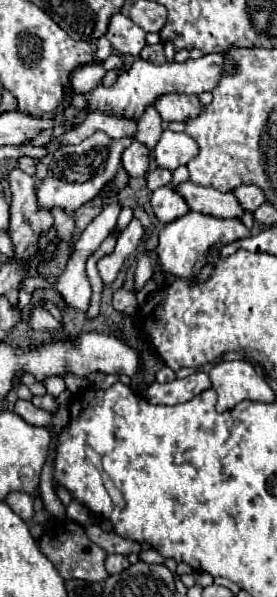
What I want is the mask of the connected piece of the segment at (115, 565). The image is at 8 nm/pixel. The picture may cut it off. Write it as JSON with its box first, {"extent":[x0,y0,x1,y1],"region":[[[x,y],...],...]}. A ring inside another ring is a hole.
{"extent":[105,554,129,574],"region":[[[109,554],[105,560],[105,568],[109,574],[119,574],[121,570],[125,570],[129,566],[129,560],[121,554]]]}

